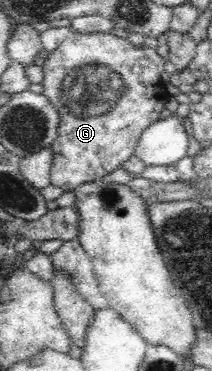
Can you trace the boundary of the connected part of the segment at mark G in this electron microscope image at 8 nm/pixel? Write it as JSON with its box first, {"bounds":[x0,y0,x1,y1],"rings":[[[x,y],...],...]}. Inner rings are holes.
{"bounds":[42,31,169,192],"rings":[[[71,31],[43,65],[42,94],[50,99],[60,117],[58,137],[51,145],[51,183],[63,192],[73,191],[84,183],[92,183],[122,167],[135,152],[142,132],[158,122],[169,98],[165,89],[168,61],[152,48],[133,46],[114,34],[81,34]]]}

